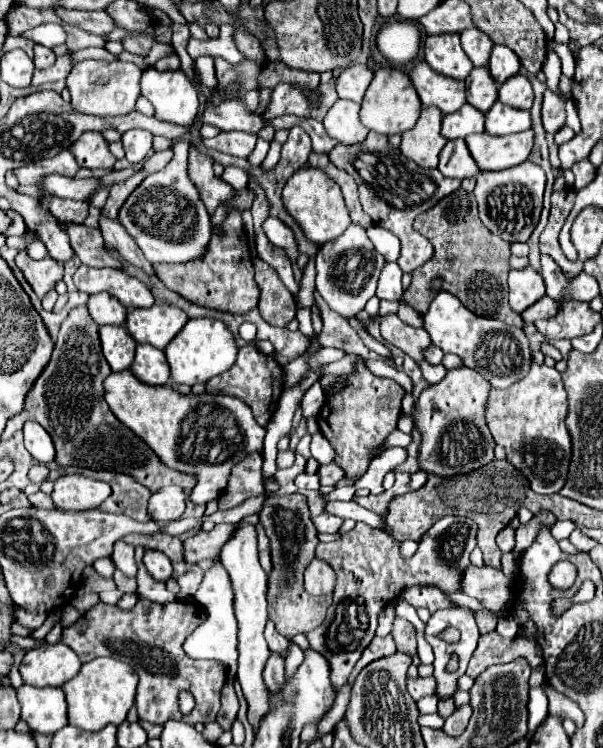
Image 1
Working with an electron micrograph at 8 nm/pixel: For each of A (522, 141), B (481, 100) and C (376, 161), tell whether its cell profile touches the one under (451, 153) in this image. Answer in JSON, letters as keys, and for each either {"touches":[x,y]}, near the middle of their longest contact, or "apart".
{"A":{"touches":[471,155]},"B":"apart","C":{"touches":[447,176]}}

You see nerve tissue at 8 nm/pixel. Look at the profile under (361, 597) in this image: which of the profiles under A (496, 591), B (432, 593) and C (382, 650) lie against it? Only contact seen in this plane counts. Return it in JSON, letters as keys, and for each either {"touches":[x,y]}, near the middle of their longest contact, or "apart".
{"A":{"touches":[461,575]},"B":{"touches":[424,584]},"C":{"touches":[360,656]}}

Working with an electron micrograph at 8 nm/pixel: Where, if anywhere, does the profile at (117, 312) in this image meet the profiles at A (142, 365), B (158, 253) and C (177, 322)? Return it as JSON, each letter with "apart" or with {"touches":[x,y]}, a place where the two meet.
{"A":"apart","B":"apart","C":{"touches":[125,317]}}

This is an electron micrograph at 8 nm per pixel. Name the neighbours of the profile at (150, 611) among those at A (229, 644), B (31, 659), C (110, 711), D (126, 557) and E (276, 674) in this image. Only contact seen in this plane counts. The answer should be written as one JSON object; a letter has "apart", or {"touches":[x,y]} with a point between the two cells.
{"A":{"touches":[192,632]},"B":{"touches":[73,650]},"C":{"touches":[123,662]},"D":"apart","E":"apart"}

